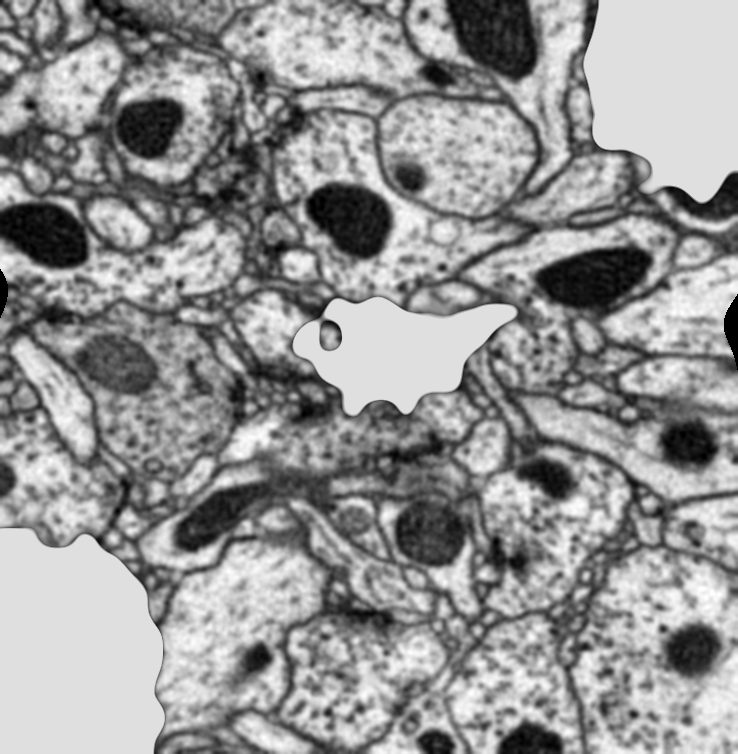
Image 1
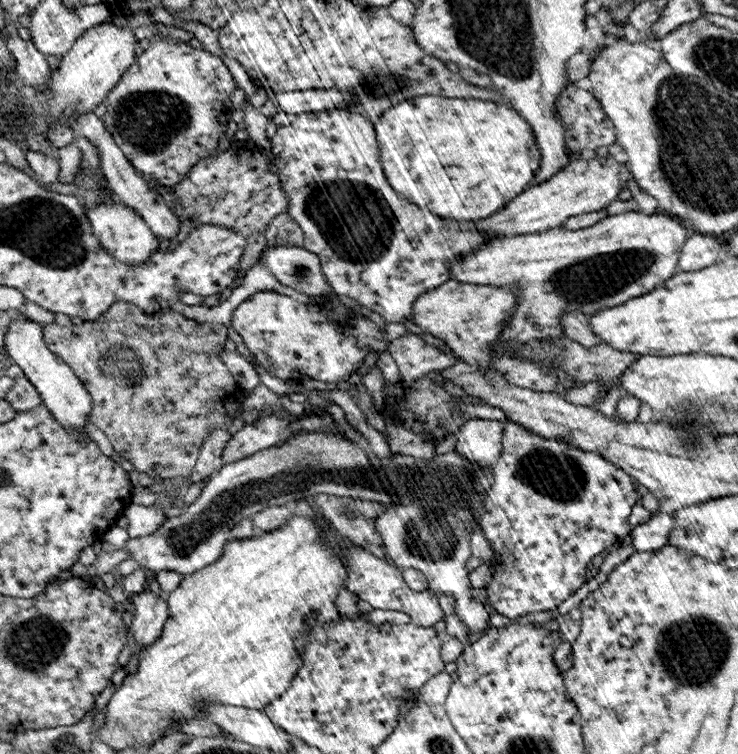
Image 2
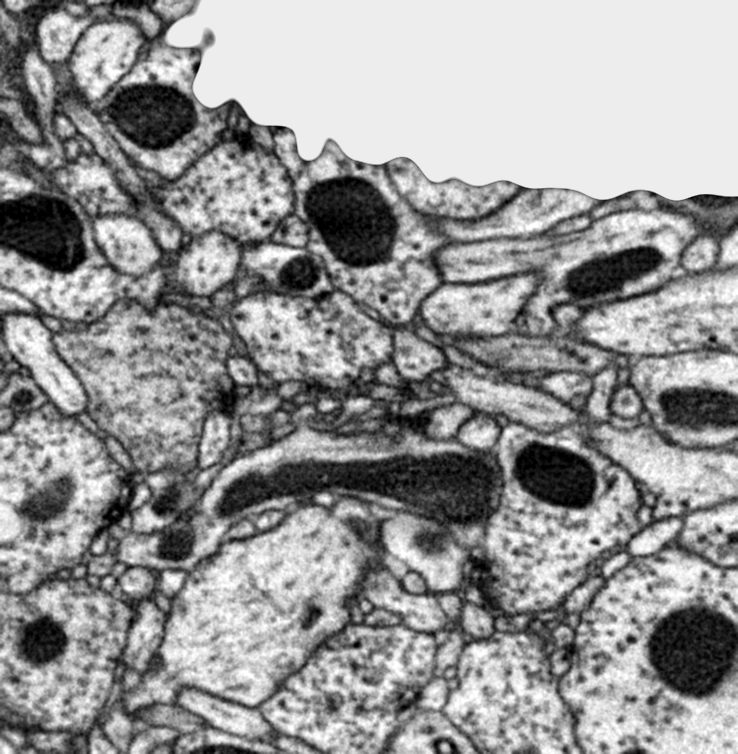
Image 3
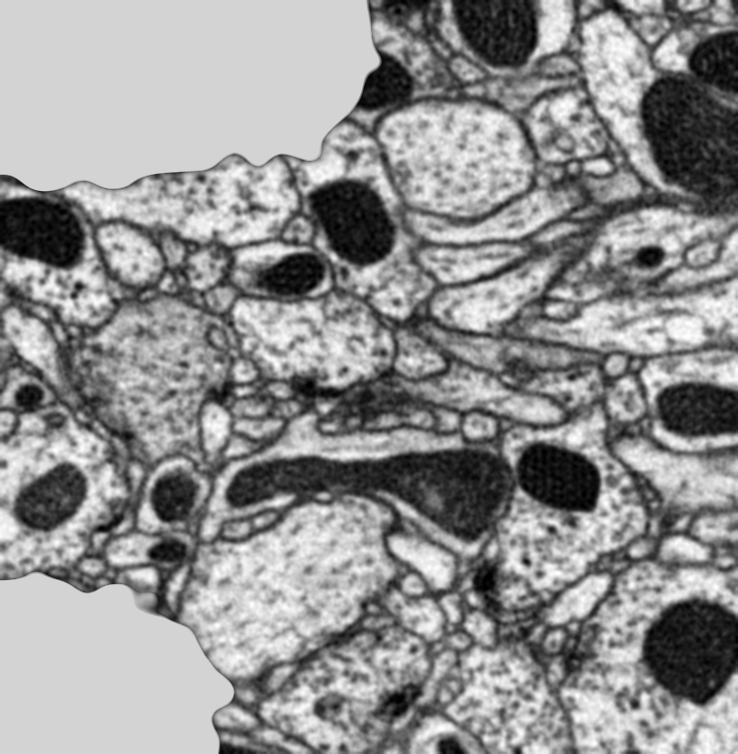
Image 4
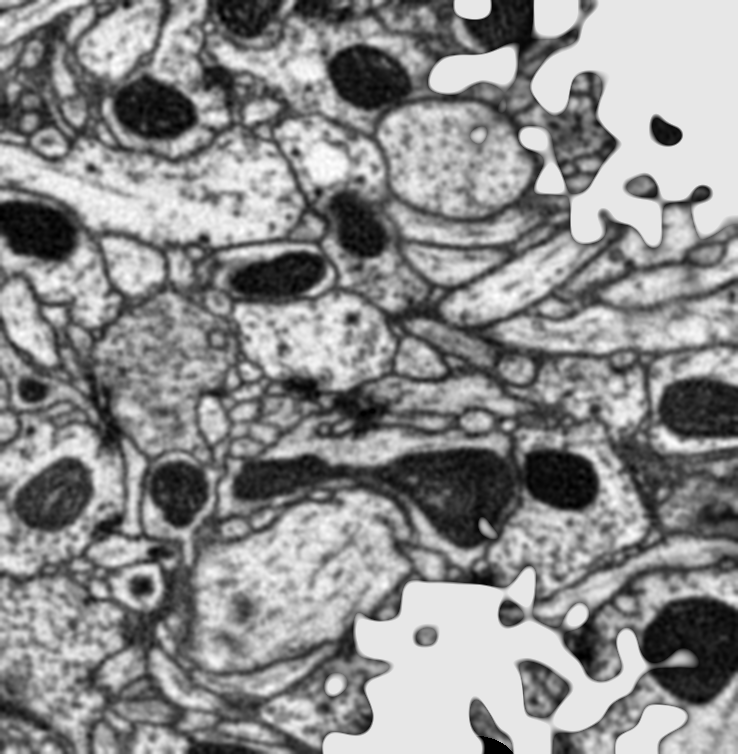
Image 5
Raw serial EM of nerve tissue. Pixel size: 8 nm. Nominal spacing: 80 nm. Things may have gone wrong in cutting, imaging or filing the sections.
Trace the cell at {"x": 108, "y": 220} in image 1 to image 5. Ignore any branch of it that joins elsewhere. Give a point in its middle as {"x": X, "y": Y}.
{"x": 138, "y": 269}

